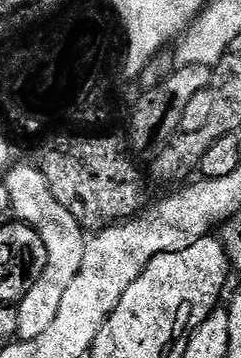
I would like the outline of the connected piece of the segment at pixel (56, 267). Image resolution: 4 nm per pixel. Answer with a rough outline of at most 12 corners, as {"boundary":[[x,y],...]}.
{"boundary":[[35,221],[47,266],[18,302],[17,337],[37,339],[81,267],[85,237]]}

